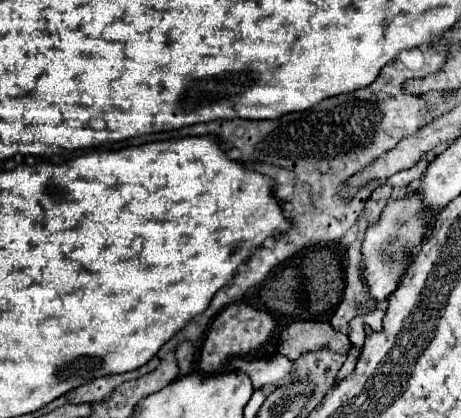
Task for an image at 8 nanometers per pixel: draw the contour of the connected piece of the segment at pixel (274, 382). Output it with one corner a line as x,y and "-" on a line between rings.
277,354
269,360
231,360
235,368
241,368
249,374
251,382
255,382
255,388
279,388
287,382
291,382
291,376
295,372
295,360
289,360
283,354

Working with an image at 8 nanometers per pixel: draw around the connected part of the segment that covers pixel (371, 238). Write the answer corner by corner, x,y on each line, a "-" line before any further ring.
405,196
401,200
389,202
389,206
385,208
381,220
367,228
365,240
363,240
363,274
365,280
369,284
371,296
381,302
387,300
389,294
395,290
399,278
403,276
405,266
409,264
409,254
421,246
423,238
425,238
425,224
421,220
417,220
417,212
419,212
419,198
415,196

